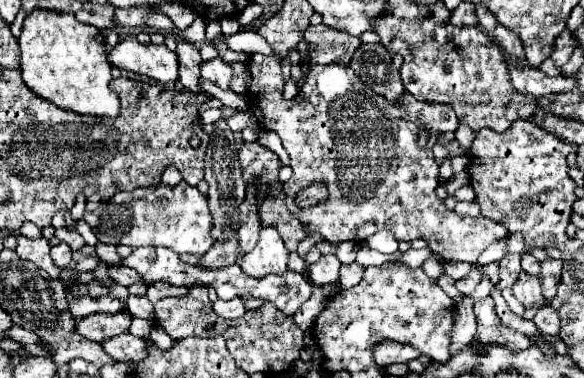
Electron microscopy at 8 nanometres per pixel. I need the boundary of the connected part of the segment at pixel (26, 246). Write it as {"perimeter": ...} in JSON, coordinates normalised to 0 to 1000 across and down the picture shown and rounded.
{"perimeter":[[[31,627],[31,653],[27,653],[27,669],[34,685],[45,685],[45,690],[55,690],[58,701],[65,701],[68,712],[75,712],[82,728],[89,733],[103,733],[103,706],[96,706],[86,685],[86,643],[82,632],[68,627],[68,632],[45,632],[45,627]]]}

